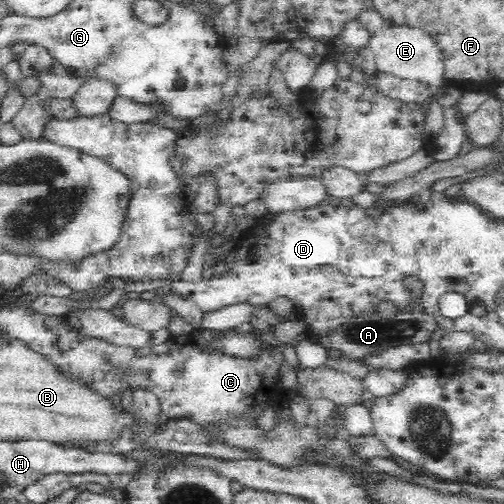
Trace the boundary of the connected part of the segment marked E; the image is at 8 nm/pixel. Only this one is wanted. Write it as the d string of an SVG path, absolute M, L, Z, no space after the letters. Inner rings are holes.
M383 25L371 33L369 46L374 53L377 73L400 80L414 80L436 88L444 84L445 66L441 52L427 31L404 25L392 27Z

